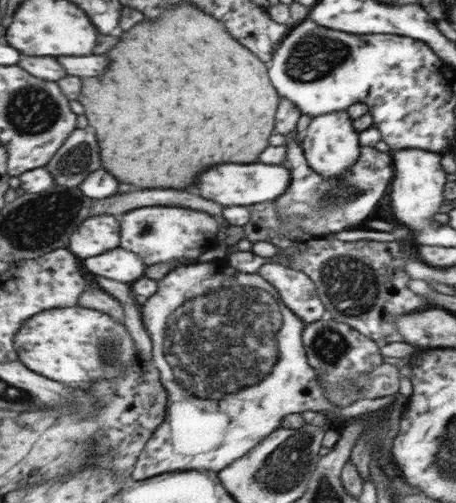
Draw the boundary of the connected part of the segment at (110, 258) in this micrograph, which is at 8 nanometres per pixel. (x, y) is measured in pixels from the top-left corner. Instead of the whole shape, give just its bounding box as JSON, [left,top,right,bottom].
[84,247,147,283]

